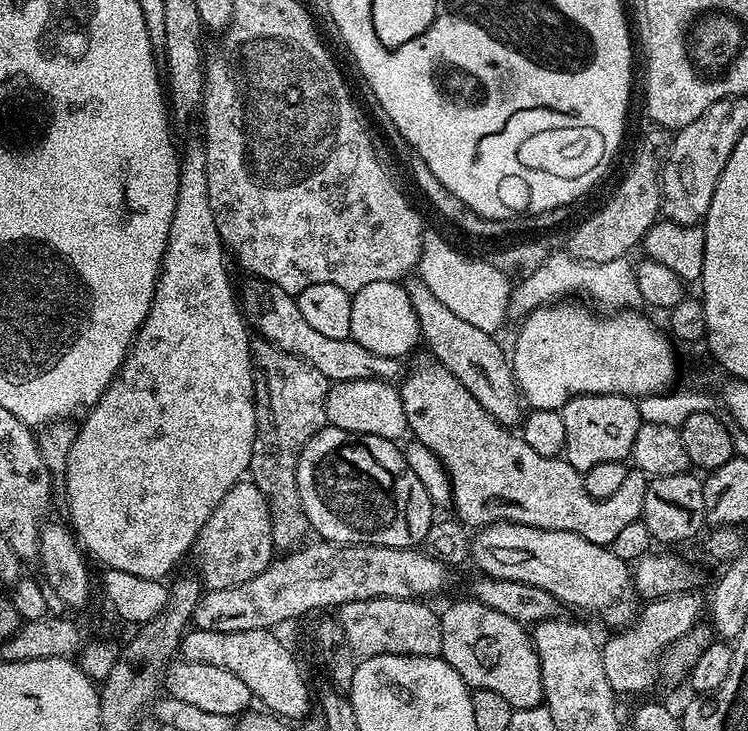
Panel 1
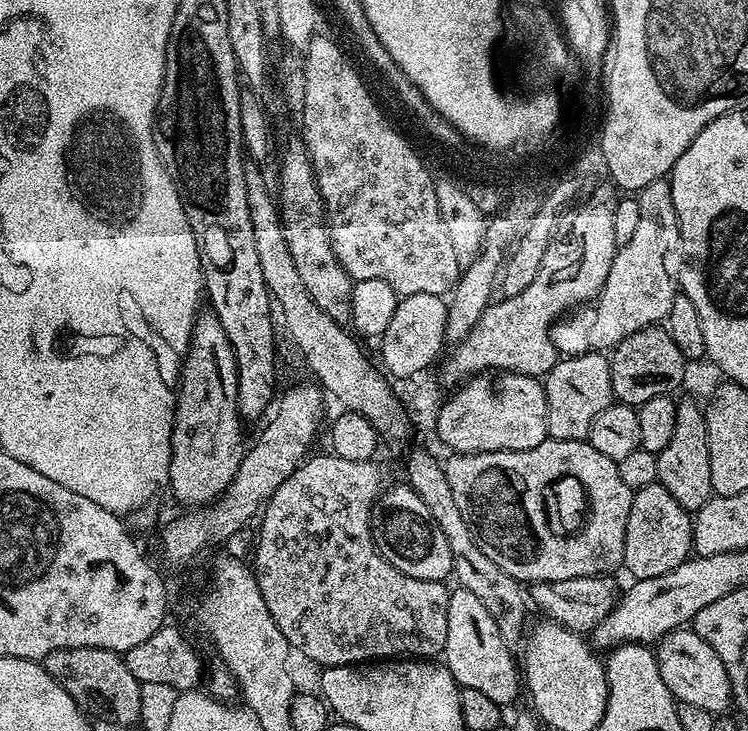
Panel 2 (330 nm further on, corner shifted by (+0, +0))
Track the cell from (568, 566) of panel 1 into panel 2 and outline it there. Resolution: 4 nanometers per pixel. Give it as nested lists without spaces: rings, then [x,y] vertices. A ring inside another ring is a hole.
[[[691,627],[674,628],[667,632],[655,645],[658,670],[662,674],[662,682],[681,704],[702,706],[702,710],[710,710],[713,714],[724,714],[729,711],[732,699],[732,683],[726,674],[726,666],[722,666],[722,658]]]

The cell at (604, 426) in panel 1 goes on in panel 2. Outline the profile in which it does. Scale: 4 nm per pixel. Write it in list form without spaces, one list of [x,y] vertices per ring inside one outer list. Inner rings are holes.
[[[593,350],[582,354],[581,356],[565,356],[557,359],[556,365],[548,371],[548,375],[543,377],[542,383],[544,386],[544,393],[546,394],[546,418],[548,419],[548,434],[554,440],[587,440],[588,431],[594,422],[594,418],[598,418],[598,414],[602,414],[602,410],[606,410],[614,403],[612,394],[612,379],[610,378],[610,366],[608,365],[609,357],[603,351]]]

